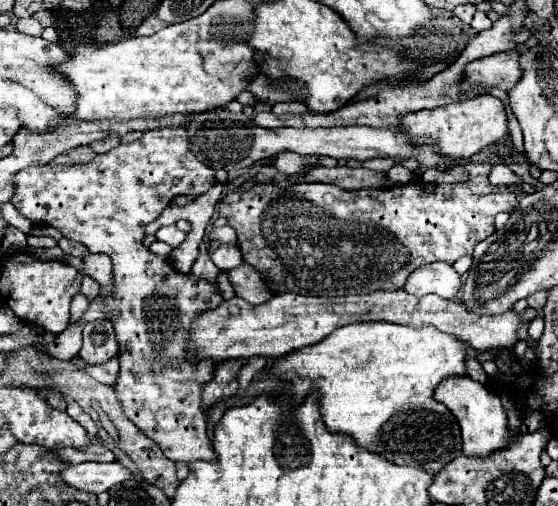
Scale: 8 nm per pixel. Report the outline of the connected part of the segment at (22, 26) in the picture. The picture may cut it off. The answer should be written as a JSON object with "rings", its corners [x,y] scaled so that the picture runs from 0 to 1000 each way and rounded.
{"rings":[[[43,34],[43,38],[29,42],[29,61],[43,65],[43,69],[75,69],[79,53],[61,34]]]}

